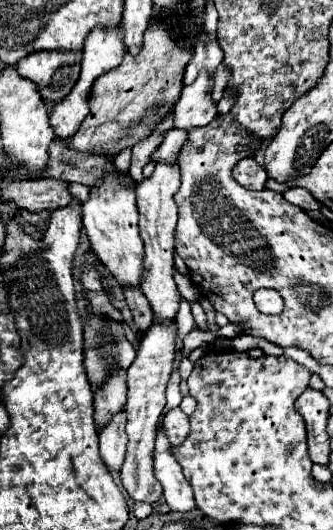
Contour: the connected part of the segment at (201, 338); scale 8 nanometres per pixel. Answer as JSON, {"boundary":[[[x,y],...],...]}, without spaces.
{"boundary":[[[193,329],[185,339],[183,339],[183,351],[185,355],[189,355],[189,351],[197,349],[197,347],[207,347],[209,343],[213,343],[215,335],[211,331],[201,331],[201,329]]]}

